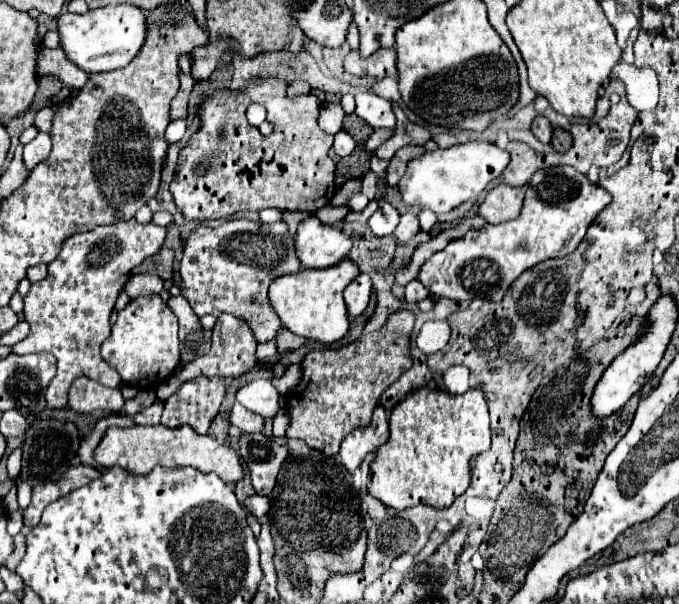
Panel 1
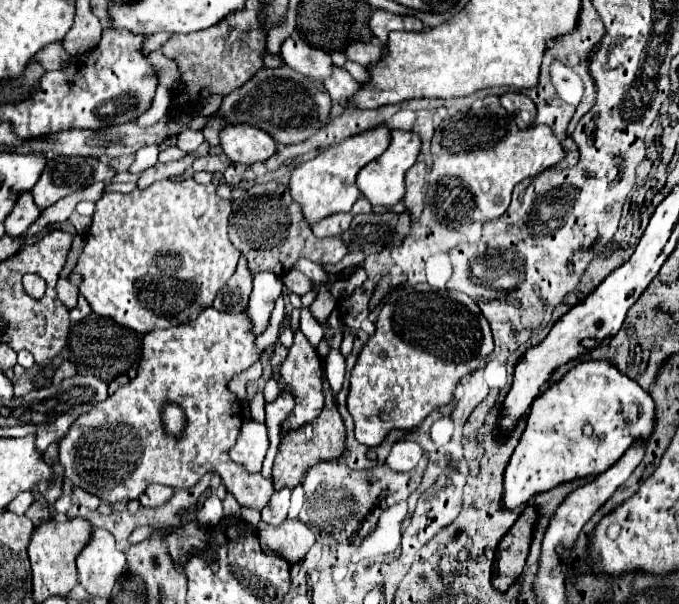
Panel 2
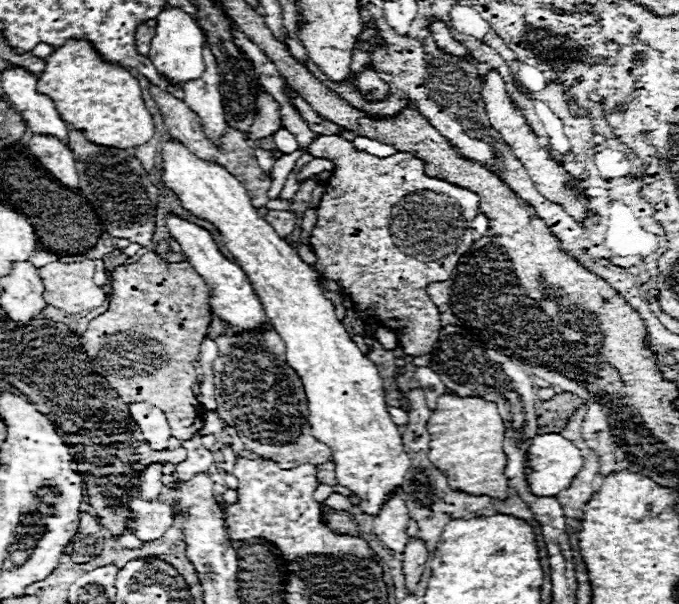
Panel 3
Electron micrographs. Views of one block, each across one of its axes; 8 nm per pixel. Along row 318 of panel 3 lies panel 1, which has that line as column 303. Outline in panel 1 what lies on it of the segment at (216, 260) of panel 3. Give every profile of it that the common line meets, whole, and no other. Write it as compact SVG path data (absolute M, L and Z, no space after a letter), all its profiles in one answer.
M316 216L306 218L298 226L296 254L306 268L330 268L348 258L352 240L342 230L322 224Z

